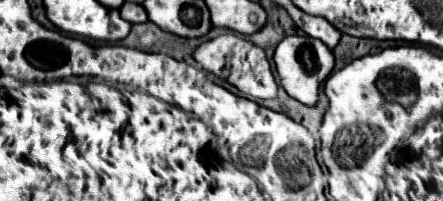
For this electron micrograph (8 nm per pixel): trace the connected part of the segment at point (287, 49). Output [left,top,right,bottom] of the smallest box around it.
[274,35,334,107]

